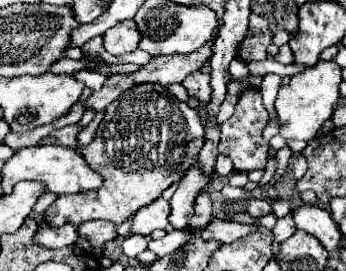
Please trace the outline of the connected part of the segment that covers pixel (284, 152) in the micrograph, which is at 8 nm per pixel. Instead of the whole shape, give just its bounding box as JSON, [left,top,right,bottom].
[267,145,293,187]

